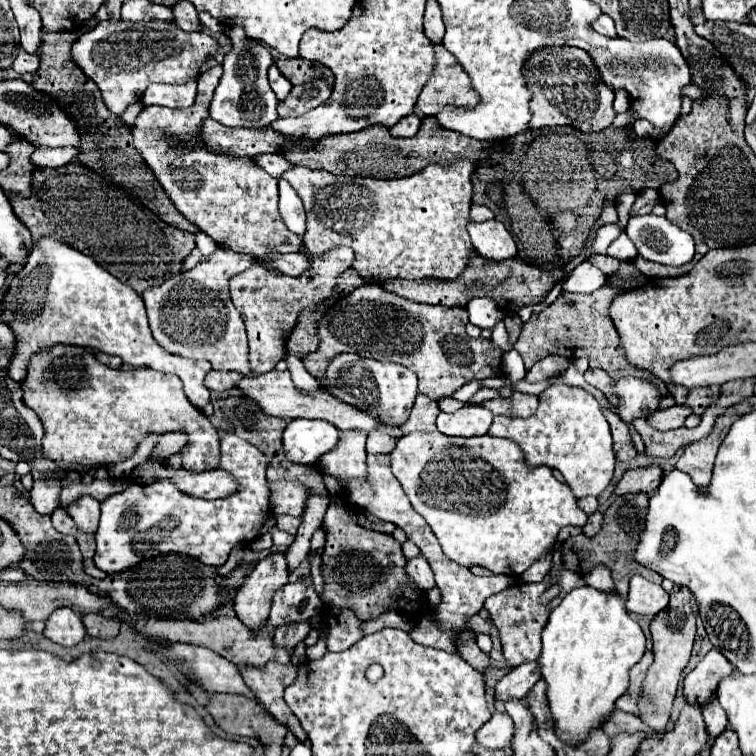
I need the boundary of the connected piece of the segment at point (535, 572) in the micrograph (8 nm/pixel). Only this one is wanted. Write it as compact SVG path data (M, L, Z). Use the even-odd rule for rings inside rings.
M544 555L544 557L542 557L540 561L536 561L528 571L524 571L524 573L520 575L520 579L522 579L522 581L528 581L528 583L540 581L542 577L546 577L546 573L548 573L548 569L550 569L550 563L552 563L552 557Z

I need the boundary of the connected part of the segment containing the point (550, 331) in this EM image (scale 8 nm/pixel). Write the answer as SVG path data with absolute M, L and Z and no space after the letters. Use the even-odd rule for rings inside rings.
M610 283L602 285L594 293L582 295L582 293L566 293L560 291L554 303L546 305L544 311L532 313L530 321L524 323L522 333L514 345L514 349L522 355L526 369L530 369L534 363L548 355L564 355L568 359L576 359L586 355L590 361L590 367L604 369L610 375L634 375L640 379L654 379L648 371L638 371L634 365L626 363L626 357L618 349L618 331L612 323L612 317L608 313L614 297L624 293L622 287L612 287Z

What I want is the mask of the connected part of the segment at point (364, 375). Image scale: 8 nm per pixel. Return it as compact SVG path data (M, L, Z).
M340 353L330 359L326 375L320 379L320 387L362 411L370 411L372 415L386 415L390 425L402 425L408 419L410 407L414 405L414 395L418 393L416 375L408 367L400 363L382 363L376 359L358 357L356 353Z

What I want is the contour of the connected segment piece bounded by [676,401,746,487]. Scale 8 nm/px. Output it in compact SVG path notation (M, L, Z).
M746 401L728 407L716 419L710 435L706 435L704 439L694 441L694 443L684 447L684 455L678 459L676 469L688 473L690 477L694 477L696 485L704 487L710 481L714 459L716 459L716 453L718 453L718 447L720 447L722 439L726 437L726 431L734 423L734 419L738 419L738 415L742 415L744 411L746 411Z

